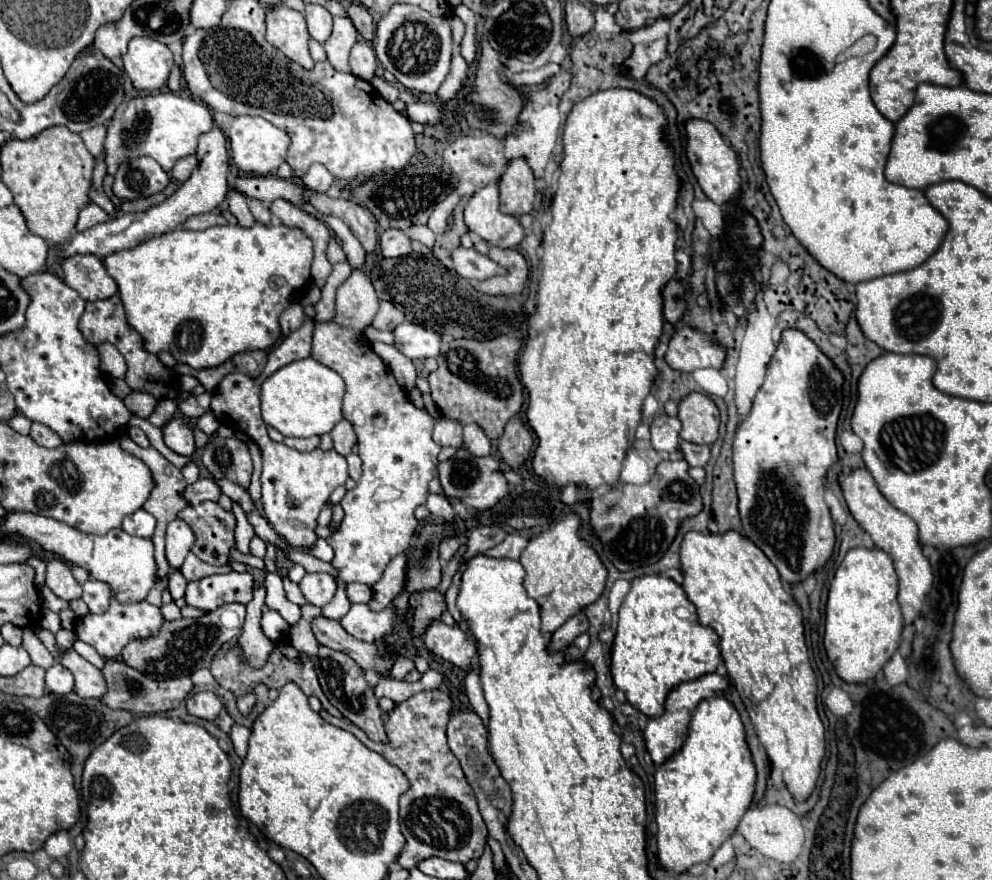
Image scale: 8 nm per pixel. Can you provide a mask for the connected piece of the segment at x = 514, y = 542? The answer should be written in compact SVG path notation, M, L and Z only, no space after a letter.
M508 534L500 544L496 544L490 550L486 550L486 554L494 556L494 558L512 558L512 560L518 560L518 556L526 548L526 544L528 544L528 540L522 538L520 534Z

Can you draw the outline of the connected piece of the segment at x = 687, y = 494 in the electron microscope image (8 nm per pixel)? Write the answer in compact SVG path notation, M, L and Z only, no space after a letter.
M662 460L648 484L618 484L616 488L600 488L590 498L590 524L594 536L602 544L602 554L620 570L656 564L672 544L678 524L686 516L702 510L700 486L688 476L684 460Z

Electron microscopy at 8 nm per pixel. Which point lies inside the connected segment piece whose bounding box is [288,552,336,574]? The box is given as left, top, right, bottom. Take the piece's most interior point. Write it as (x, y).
(311, 564)

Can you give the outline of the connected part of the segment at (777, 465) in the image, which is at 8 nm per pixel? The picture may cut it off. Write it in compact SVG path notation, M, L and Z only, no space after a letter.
M784 330L778 350L774 352L766 380L760 386L752 410L738 426L734 438L734 482L738 488L738 510L744 534L778 568L786 584L800 584L812 572L828 562L834 552L834 526L830 510L824 502L824 480L836 456L836 424L842 408L842 374L834 364L802 334L800 330Z

